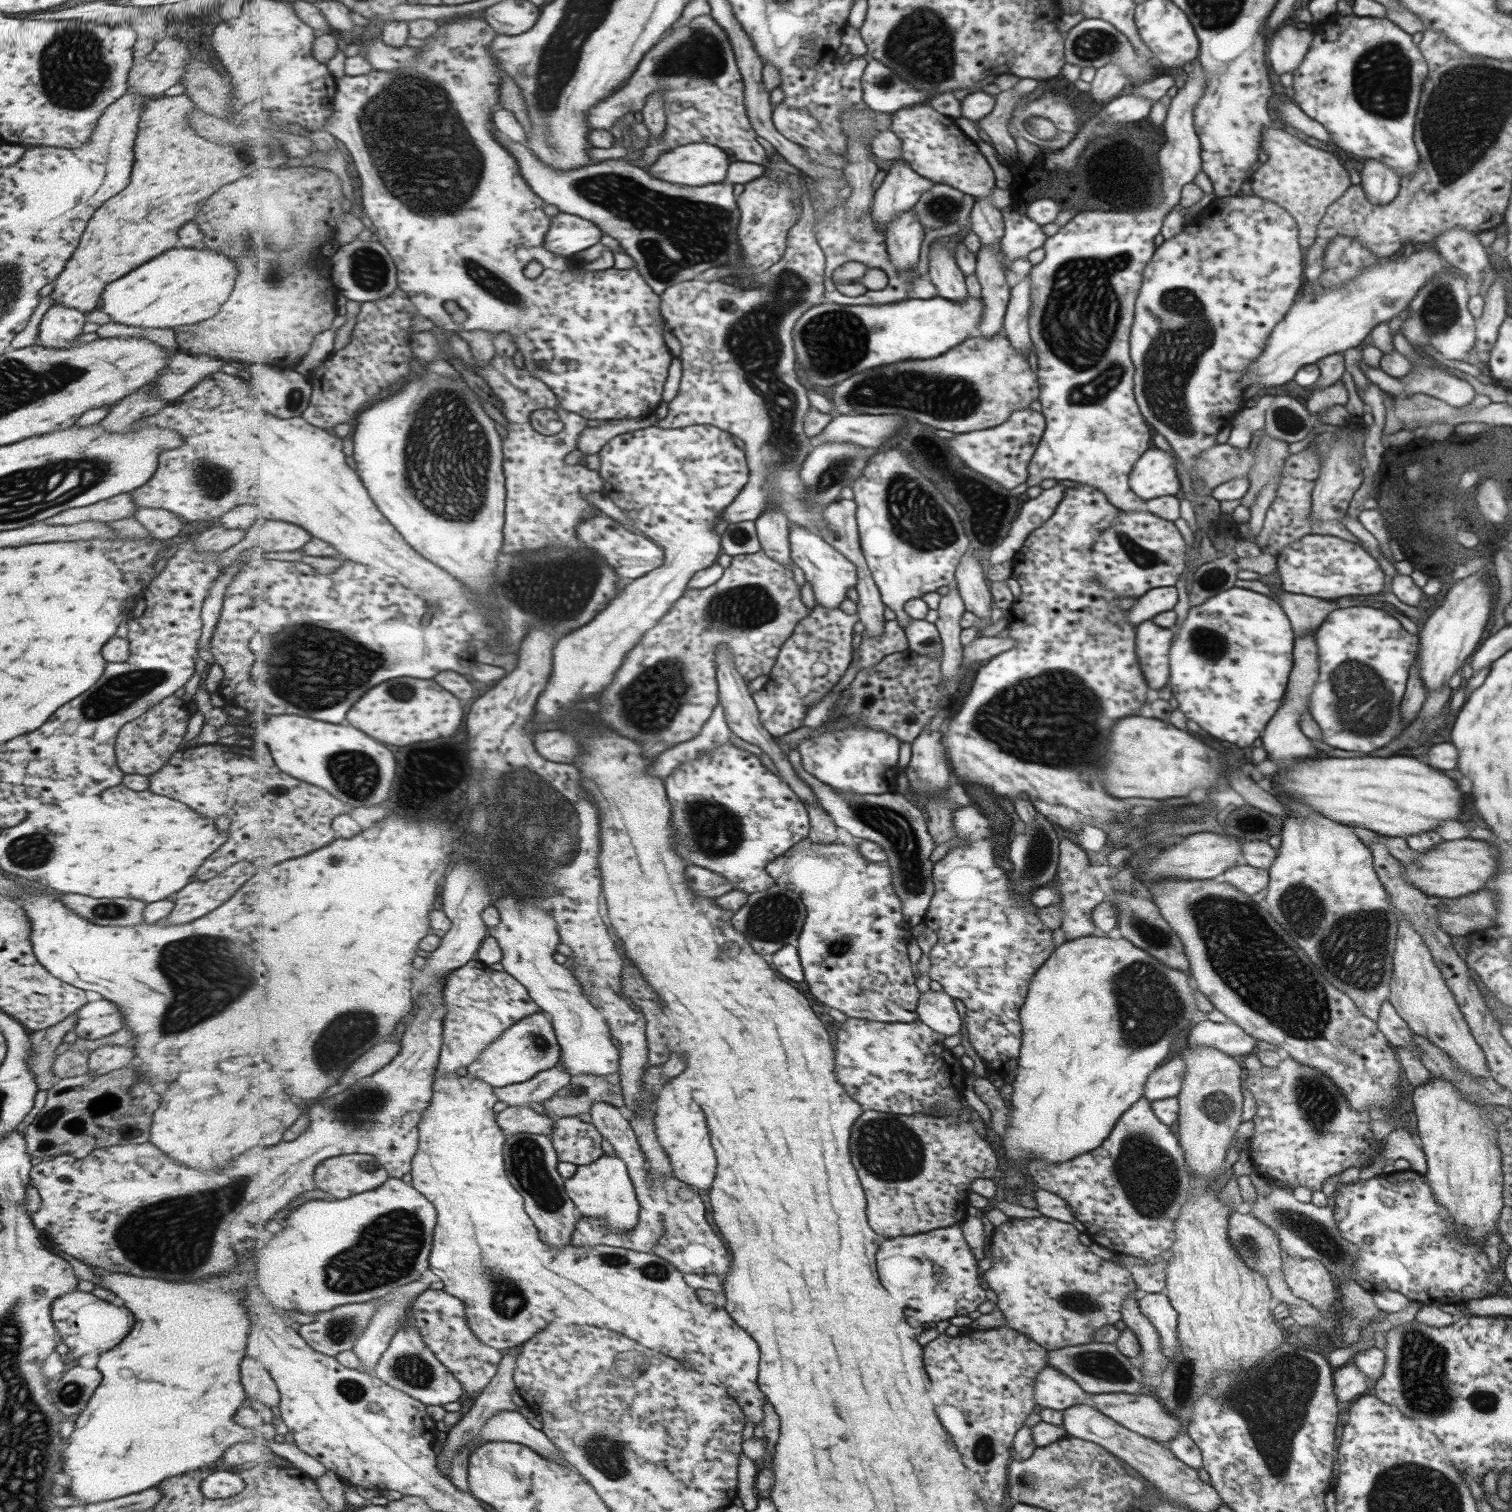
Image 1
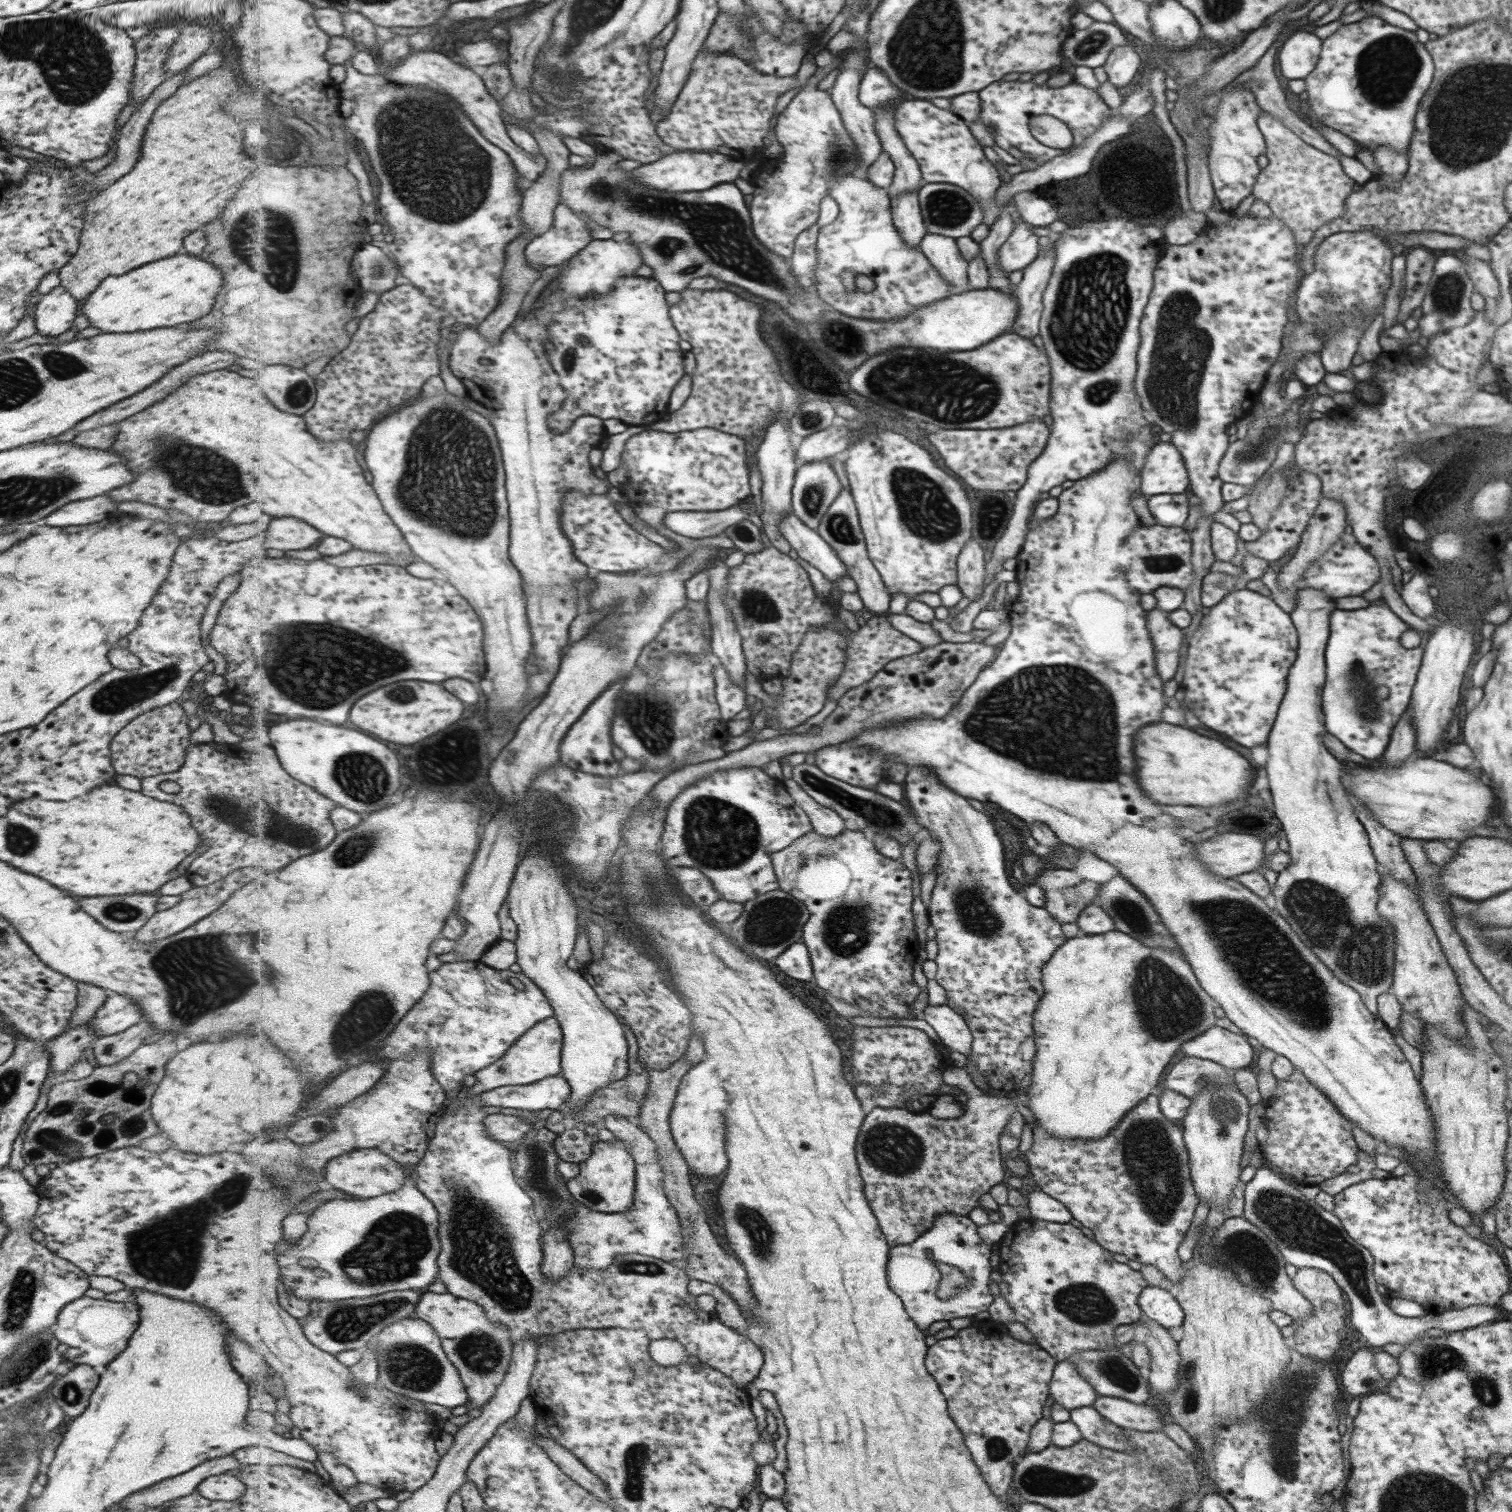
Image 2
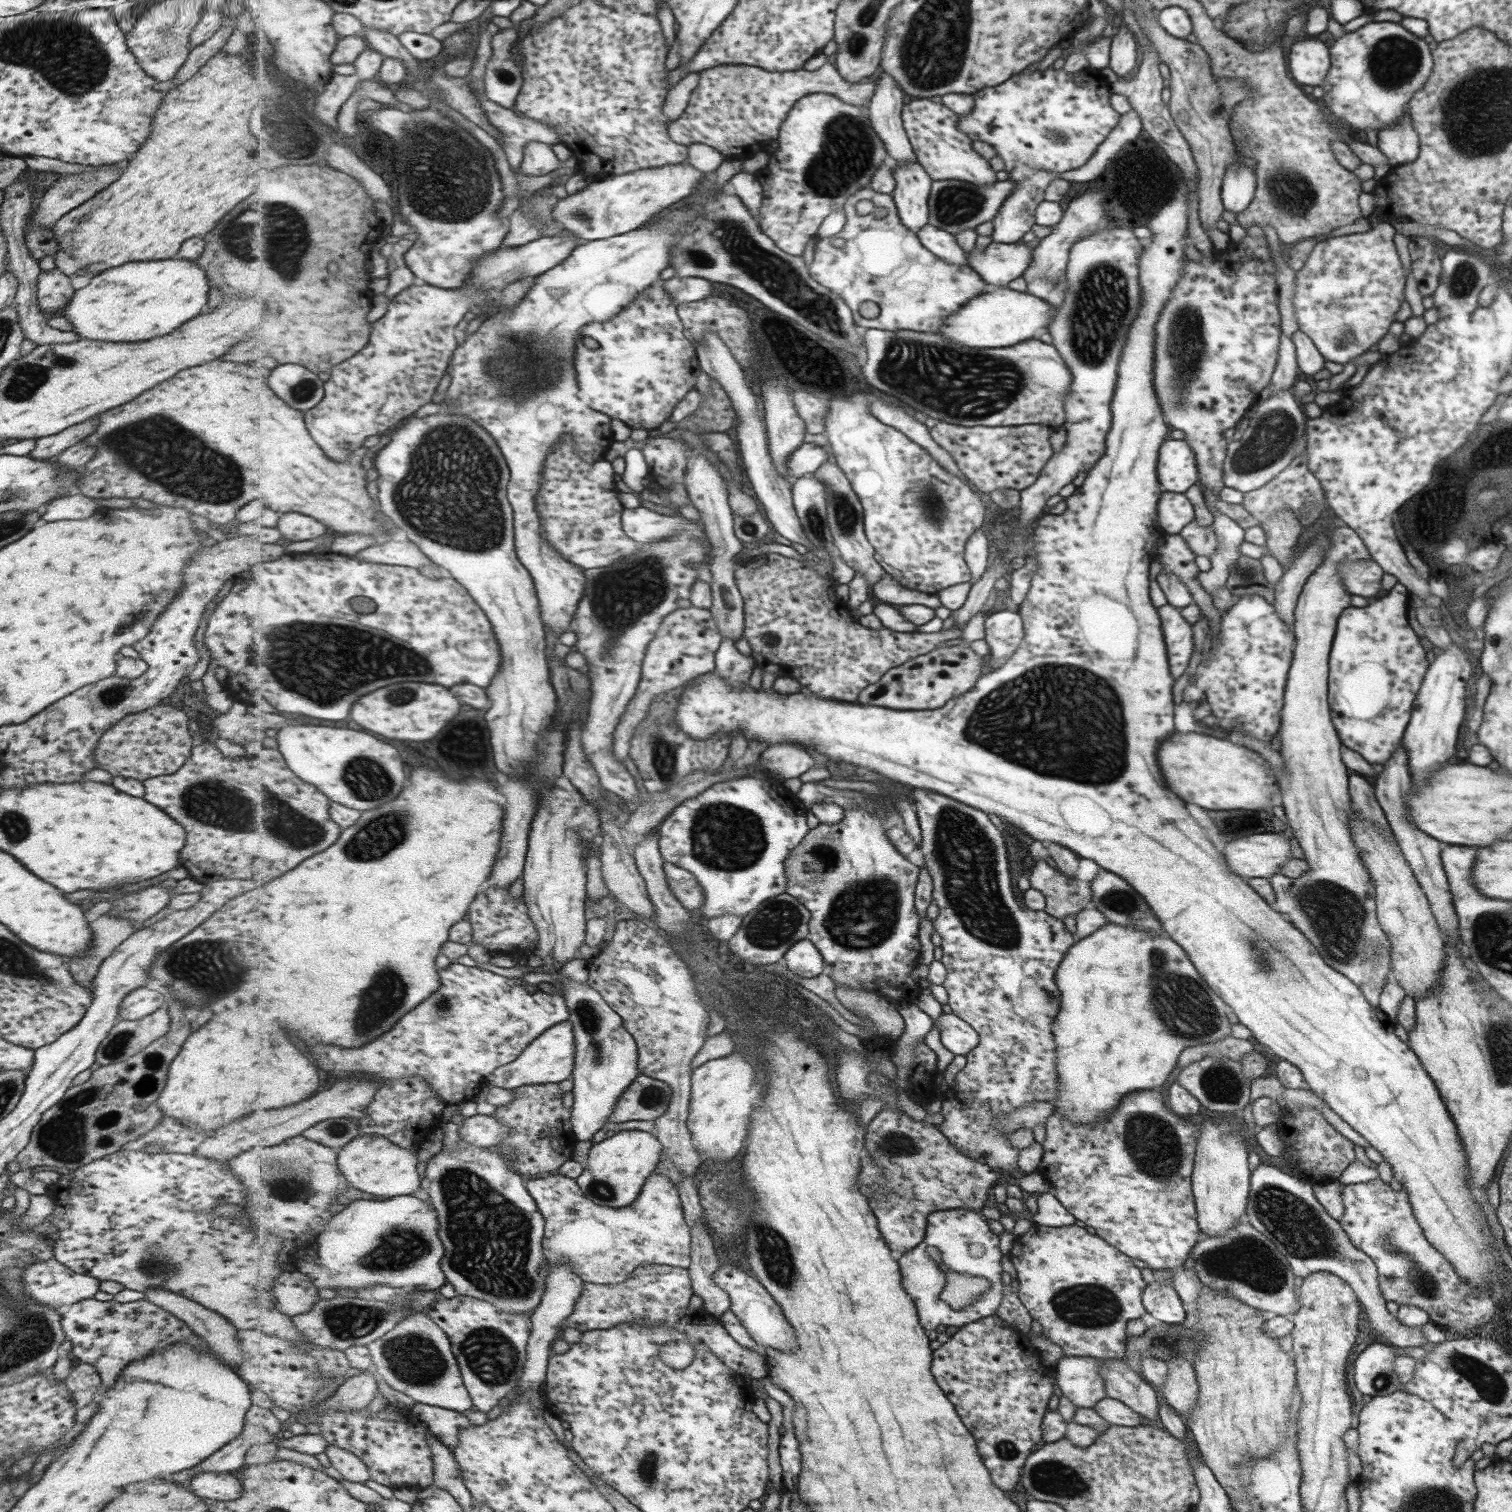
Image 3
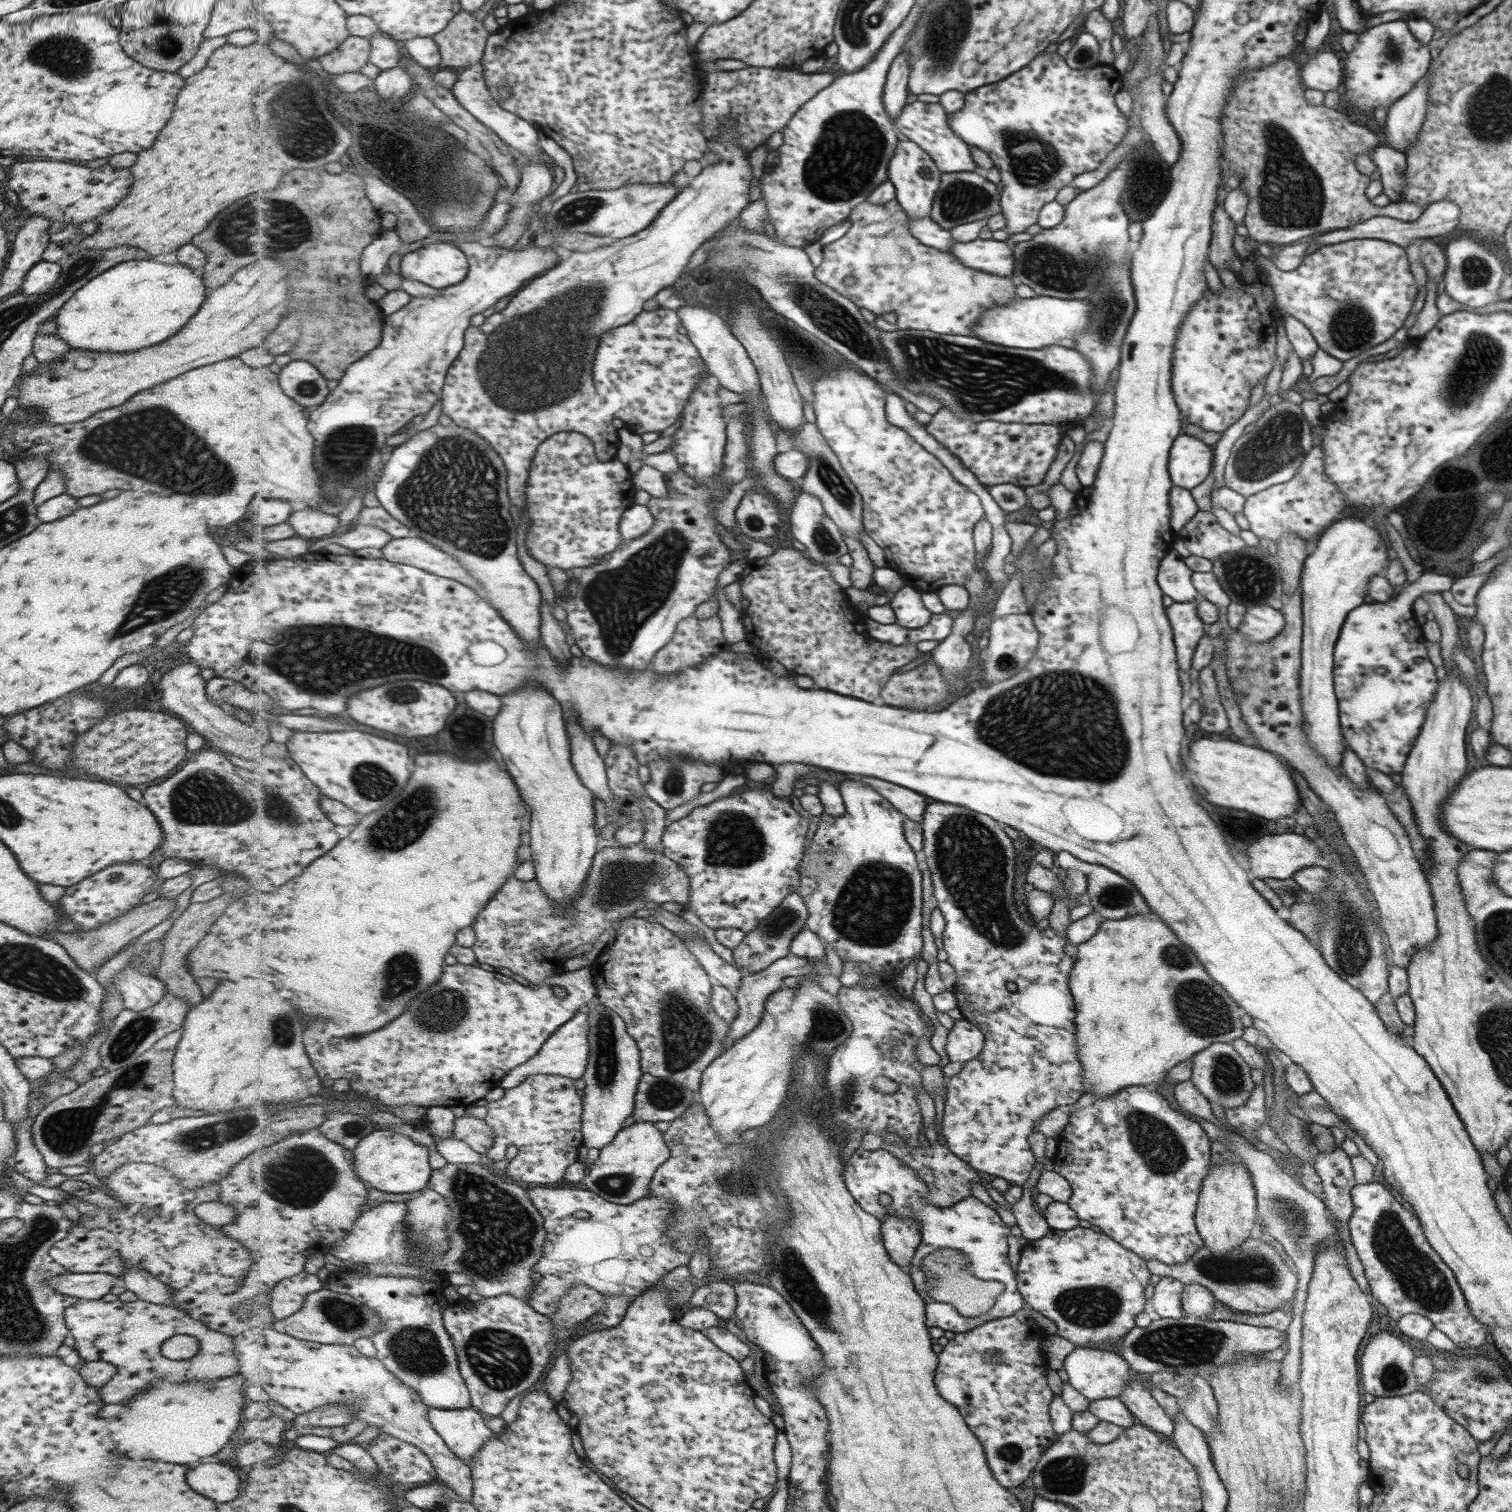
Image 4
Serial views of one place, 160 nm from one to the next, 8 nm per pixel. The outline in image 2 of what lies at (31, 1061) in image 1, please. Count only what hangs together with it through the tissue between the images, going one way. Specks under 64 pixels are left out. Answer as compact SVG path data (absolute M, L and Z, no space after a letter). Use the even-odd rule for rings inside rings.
M79 981L76 989L76 1005L66 1030L81 1023L87 1023L106 999L106 992L98 986L87 985Z

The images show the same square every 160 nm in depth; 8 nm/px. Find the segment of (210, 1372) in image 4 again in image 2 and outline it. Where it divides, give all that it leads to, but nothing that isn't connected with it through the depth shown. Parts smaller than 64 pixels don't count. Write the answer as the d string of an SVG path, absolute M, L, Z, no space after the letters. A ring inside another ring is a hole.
M83 1296L61 1308L50 1331L59 1344L68 1346L62 1354L63 1358L75 1365L105 1366L127 1347L128 1339L137 1328L139 1319L137 1304L133 1304L133 1301L110 1302Z

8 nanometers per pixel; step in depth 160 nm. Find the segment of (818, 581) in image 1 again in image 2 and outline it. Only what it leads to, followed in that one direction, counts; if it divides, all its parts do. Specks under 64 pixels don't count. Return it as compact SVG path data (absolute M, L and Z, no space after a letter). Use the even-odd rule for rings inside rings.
M794 512L781 519L780 531L798 556L817 568L833 584L849 574L838 551Z

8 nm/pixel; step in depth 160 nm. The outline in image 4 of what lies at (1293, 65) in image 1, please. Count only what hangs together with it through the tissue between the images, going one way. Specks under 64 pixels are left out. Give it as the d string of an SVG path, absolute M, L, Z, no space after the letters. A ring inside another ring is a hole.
M1314 52L1307 58L1302 68L1303 82L1311 90L1329 92L1339 88L1341 84L1341 66L1339 60L1331 52Z

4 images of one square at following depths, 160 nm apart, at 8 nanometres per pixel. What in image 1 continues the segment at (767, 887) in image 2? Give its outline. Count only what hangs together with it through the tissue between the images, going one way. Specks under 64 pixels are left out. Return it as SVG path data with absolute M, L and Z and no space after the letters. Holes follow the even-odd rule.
M725 742L697 760L684 762L665 779L666 792L674 808L675 833L679 836L679 854L693 864L715 871L733 883L737 890L755 892L769 890L776 884L769 865L789 853L798 842L810 836L810 812L806 804L791 790L791 785L765 765L763 757Z

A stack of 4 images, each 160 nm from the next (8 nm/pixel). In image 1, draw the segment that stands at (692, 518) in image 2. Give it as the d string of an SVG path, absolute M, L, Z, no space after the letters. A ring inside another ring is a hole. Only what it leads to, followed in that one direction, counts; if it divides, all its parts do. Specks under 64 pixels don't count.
M806 201L802 216L789 231L785 256L763 273L769 279L757 283L759 288L745 290L739 296L737 304L741 308L735 308L735 304L727 306L725 314L725 306L719 306L719 282L688 280L661 294L667 326L683 344L679 358L685 370L678 391L681 398L671 402L669 416L657 426L679 428L713 424L744 442L750 481L725 510L721 521L728 524L756 521L767 509L779 507L785 510L791 523L814 532L826 525L825 507L806 502L806 483L801 475L803 463L815 447L813 438L806 433L806 416L812 407L807 388L799 382L795 372L797 352L793 346L793 328L797 320L814 306L827 302L824 295L826 254L814 233L814 216L816 210Z

